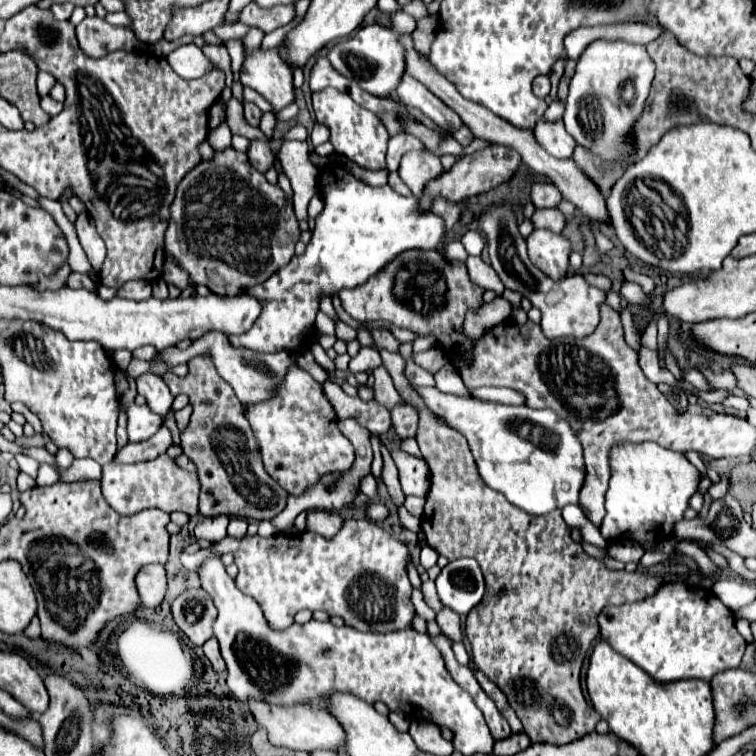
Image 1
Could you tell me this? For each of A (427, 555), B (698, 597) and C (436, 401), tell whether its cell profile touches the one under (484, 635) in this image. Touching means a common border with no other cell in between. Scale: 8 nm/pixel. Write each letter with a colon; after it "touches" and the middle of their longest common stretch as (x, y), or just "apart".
A: touches (431, 547)
B: touches (622, 603)
C: touches (488, 485)

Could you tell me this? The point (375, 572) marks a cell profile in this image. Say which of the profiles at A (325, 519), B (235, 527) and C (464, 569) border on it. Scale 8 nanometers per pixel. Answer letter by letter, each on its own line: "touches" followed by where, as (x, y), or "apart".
A: touches (323, 535)
B: touches (236, 537)
C: apart

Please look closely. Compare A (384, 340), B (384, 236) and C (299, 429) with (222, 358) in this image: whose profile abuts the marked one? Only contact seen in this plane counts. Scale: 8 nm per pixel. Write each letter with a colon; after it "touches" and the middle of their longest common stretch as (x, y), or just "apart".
A: apart
B: touches (257, 351)
C: touches (272, 389)

